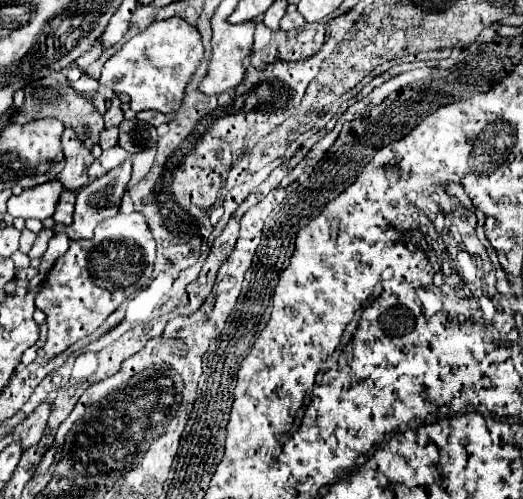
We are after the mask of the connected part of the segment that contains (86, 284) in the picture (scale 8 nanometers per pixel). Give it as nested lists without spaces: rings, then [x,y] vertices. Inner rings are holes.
[[[133,212],[133,214],[117,214],[113,218],[103,220],[95,228],[95,236],[91,240],[75,240],[71,242],[69,250],[57,258],[53,270],[45,278],[43,292],[35,298],[35,306],[45,312],[47,316],[47,342],[45,352],[49,358],[61,354],[81,338],[93,334],[117,308],[123,300],[139,292],[147,286],[151,274],[153,274],[153,262],[155,262],[155,240],[147,228],[145,216]]]

